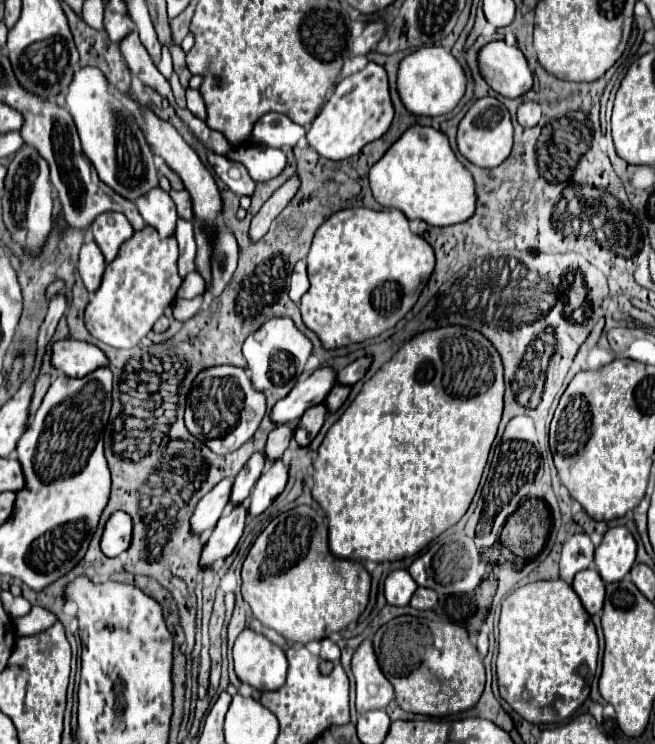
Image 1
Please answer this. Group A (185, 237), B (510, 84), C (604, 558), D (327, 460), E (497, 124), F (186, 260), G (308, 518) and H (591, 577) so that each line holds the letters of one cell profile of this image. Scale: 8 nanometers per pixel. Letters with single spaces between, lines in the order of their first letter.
A F
B
C
D
E
G
H

